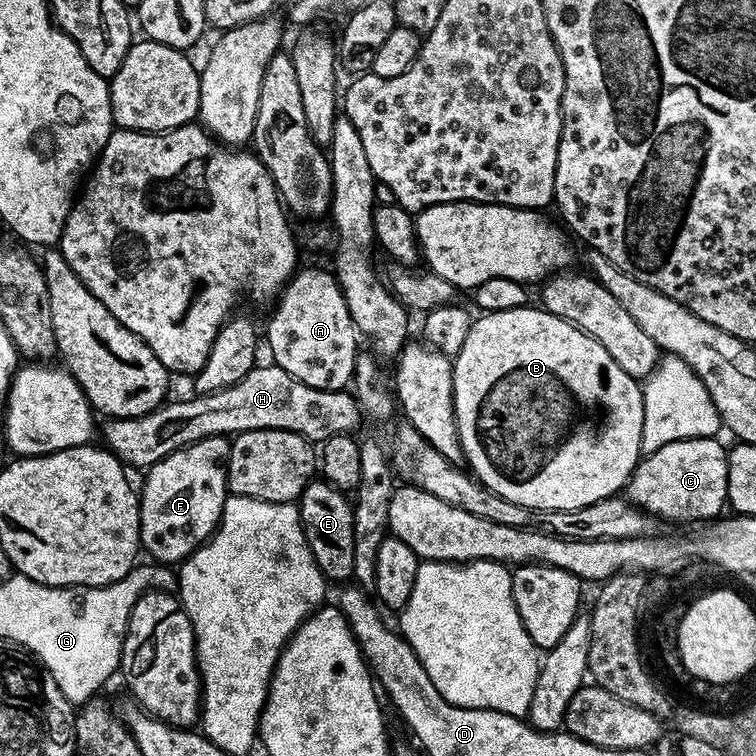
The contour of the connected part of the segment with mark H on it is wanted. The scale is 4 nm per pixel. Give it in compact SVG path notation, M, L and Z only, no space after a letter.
M271 362L265 364L265 368L263 366L252 368L250 374L246 374L237 384L226 390L192 394L189 400L176 400L173 404L165 402L153 412L146 413L145 416L121 420L105 419L103 421L105 423L103 447L114 453L120 459L121 464L129 469L147 470L162 458L174 454L174 450L182 450L202 438L211 436L231 437L233 434L250 430L286 430L305 436L309 442L323 442L332 436L342 436L357 431L355 428L359 426L360 420L362 421L362 413L351 391L318 390L314 386L306 386L306 382L298 382L298 378L286 374L286 370L282 370L277 364Z

